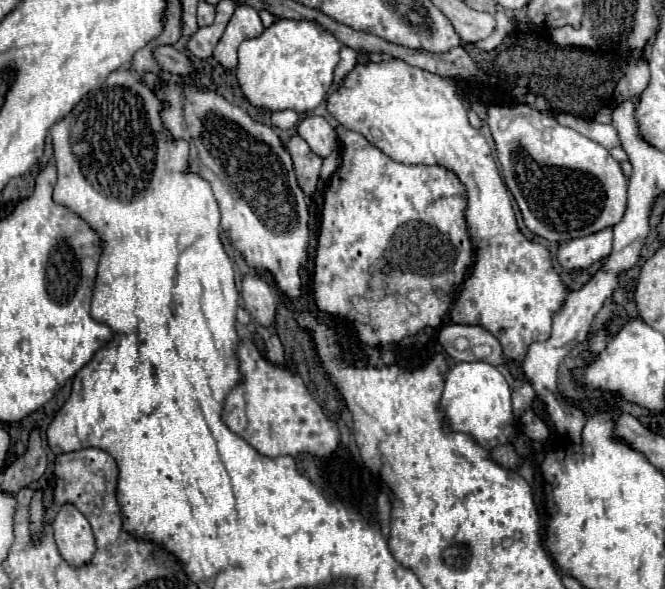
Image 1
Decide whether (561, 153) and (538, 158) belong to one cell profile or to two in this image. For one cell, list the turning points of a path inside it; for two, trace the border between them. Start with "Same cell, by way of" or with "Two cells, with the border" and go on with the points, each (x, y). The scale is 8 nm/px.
Same cell, by way of (552, 152)

